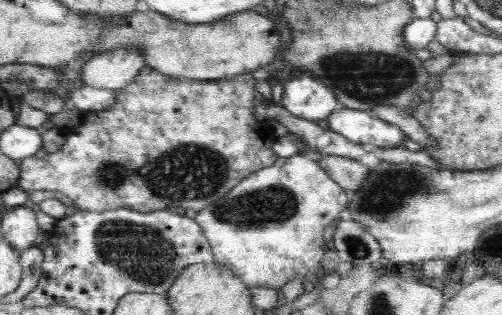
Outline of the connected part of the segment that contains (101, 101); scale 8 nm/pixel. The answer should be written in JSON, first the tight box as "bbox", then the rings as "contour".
{"bbox":[63,86,117,113],"contour":[[[82,86],[69,91],[63,100],[66,108],[77,108],[86,113],[111,108],[117,102],[117,97],[114,90]]]}

